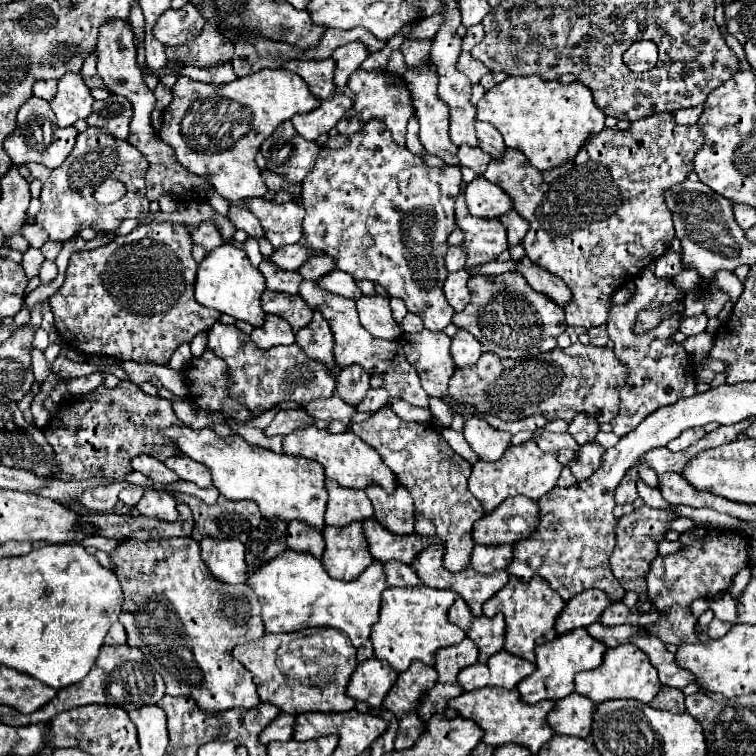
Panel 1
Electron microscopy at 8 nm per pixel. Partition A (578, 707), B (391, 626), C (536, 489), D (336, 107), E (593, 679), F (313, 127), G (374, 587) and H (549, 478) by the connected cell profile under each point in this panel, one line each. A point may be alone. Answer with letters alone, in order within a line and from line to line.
A
B
C H
D F
E
G

